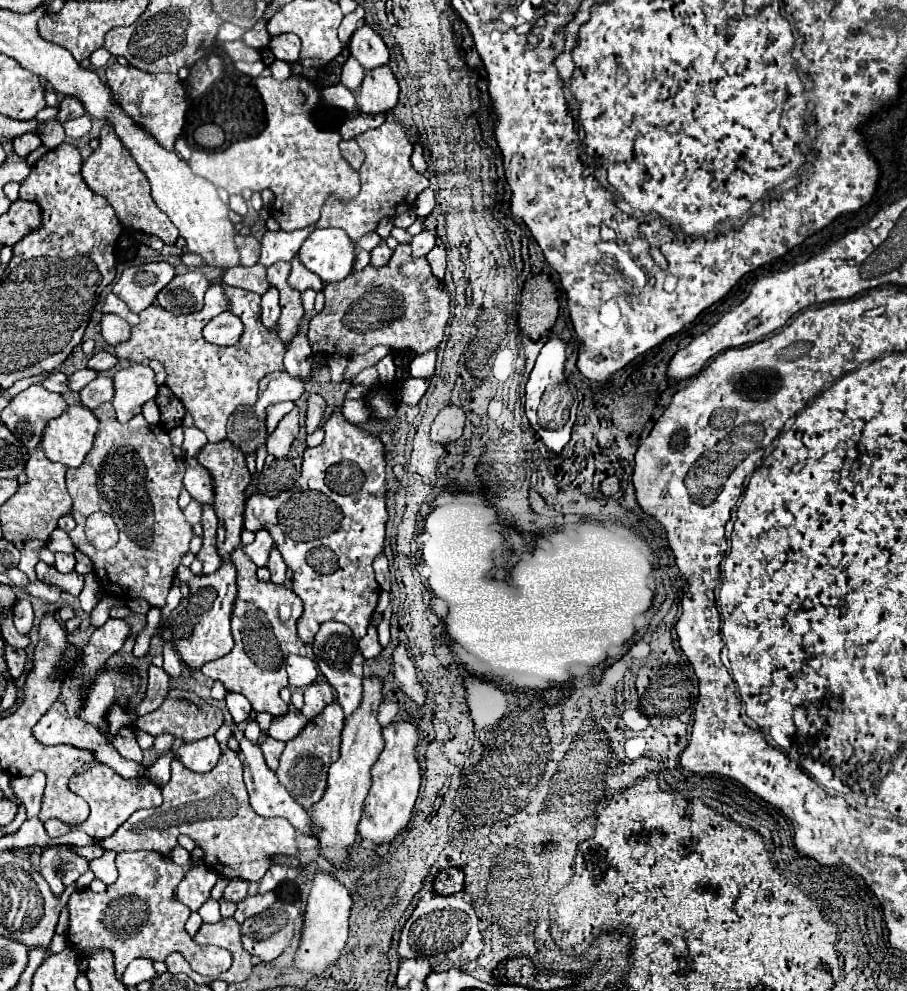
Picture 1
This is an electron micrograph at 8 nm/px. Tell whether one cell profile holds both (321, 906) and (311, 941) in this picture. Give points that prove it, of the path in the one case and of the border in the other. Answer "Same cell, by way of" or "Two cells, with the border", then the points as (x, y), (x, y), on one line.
Same cell, by way of (323, 926)

